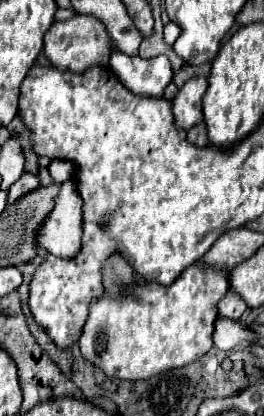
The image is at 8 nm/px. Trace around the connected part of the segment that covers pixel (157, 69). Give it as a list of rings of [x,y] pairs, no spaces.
[[[116,47],[110,51],[110,67],[120,77],[120,81],[128,85],[128,89],[146,97],[162,95],[174,77],[166,55],[142,59],[140,55],[126,55]]]

